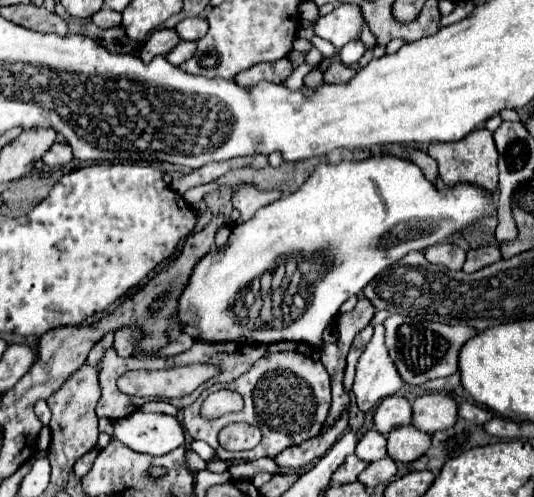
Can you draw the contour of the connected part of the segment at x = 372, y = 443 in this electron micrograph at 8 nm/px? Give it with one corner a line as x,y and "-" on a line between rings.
369,430
359,442
357,442
357,448
355,448
355,454
365,460
365,462
375,462
375,460
381,460
387,456
387,448
385,448
387,440
383,434
379,434
377,430

